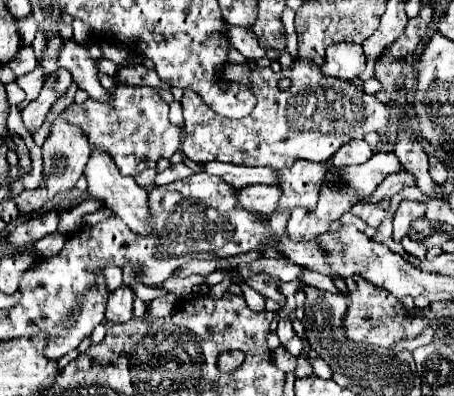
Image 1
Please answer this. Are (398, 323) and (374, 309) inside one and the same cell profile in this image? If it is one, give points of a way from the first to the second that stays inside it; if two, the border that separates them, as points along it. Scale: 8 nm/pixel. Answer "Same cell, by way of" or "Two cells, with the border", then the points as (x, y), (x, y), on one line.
Same cell, by way of (384, 319)

